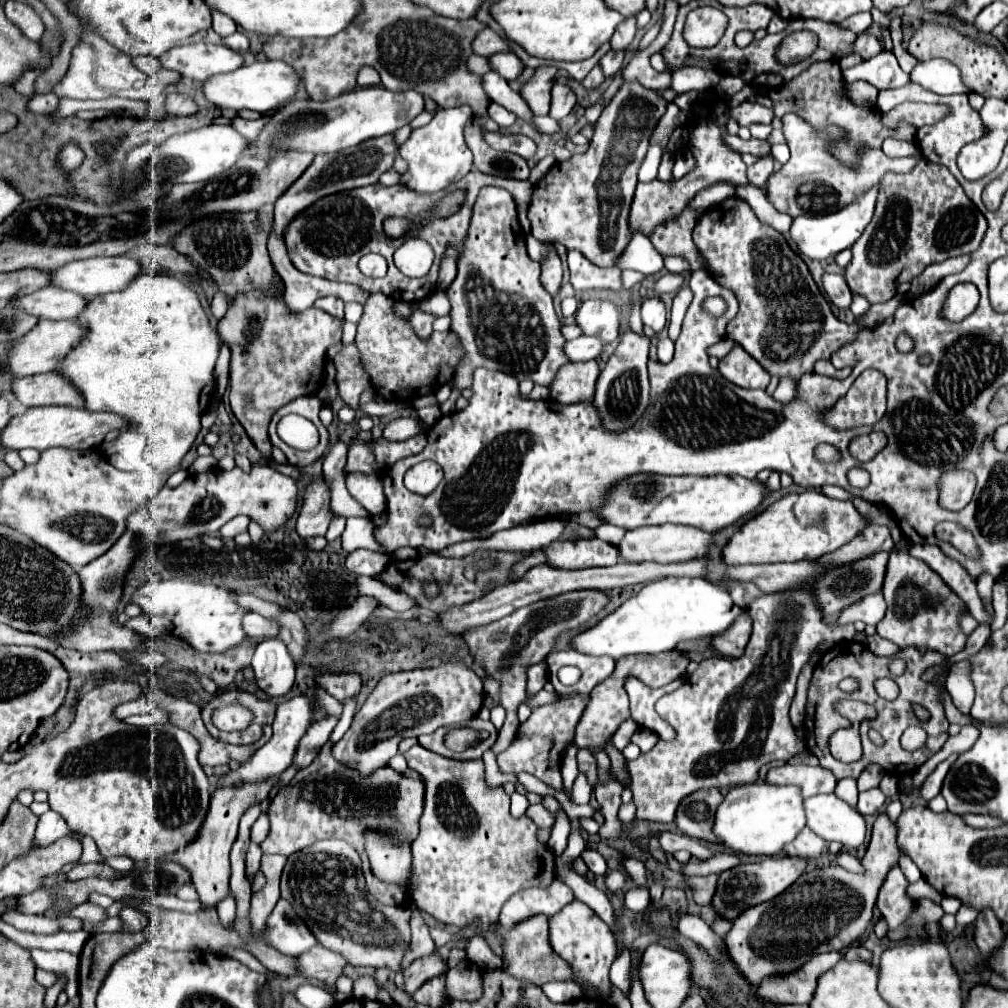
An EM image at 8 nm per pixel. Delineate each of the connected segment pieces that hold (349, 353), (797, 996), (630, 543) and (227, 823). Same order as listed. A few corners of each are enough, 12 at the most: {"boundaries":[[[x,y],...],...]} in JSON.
{"boundaries":[[[355,343],[337,355],[337,389],[357,409],[369,377]],[[815,955],[793,973],[763,979],[757,995],[775,1003],[805,1003],[817,975],[841,955]],[[665,523],[631,529],[617,547],[627,563],[701,557],[713,535]],[[273,781],[213,791],[197,837],[167,857],[205,907],[227,897],[239,819]]]}

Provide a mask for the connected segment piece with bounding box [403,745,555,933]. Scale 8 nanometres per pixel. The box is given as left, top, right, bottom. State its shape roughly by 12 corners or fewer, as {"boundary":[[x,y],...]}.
{"boundary":[[413,745],[425,779],[415,903],[483,931],[555,879],[483,761]]}

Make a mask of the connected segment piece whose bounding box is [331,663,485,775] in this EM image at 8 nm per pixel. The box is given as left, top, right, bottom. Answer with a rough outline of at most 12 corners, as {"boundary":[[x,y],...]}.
{"boundary":[[461,663],[389,673],[331,753],[371,775],[479,713]]}

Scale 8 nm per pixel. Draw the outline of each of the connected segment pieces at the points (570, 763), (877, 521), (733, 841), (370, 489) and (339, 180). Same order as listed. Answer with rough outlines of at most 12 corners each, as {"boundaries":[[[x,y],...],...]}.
{"boundaries":[[[573,741],[565,749],[563,783],[569,795],[579,769],[575,759],[579,747]],[[851,499],[855,509],[871,525],[889,527],[895,543],[903,533],[895,519],[883,513],[877,505],[859,499]],[[729,789],[713,833],[727,849],[773,857],[805,827],[801,791]],[[349,473],[347,491],[369,515],[385,511],[377,475]],[[381,135],[317,155],[275,203],[283,235],[295,213],[325,195],[375,185],[399,145]]]}

